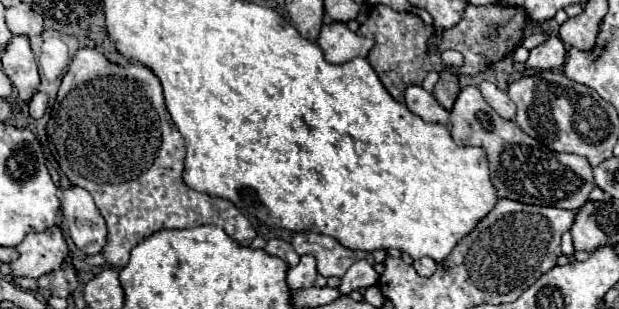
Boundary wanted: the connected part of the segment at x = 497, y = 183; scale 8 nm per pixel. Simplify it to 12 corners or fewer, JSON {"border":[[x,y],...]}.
{"border":[[461,89],[451,137],[485,149],[499,199],[577,211],[585,157],[555,153]]}

